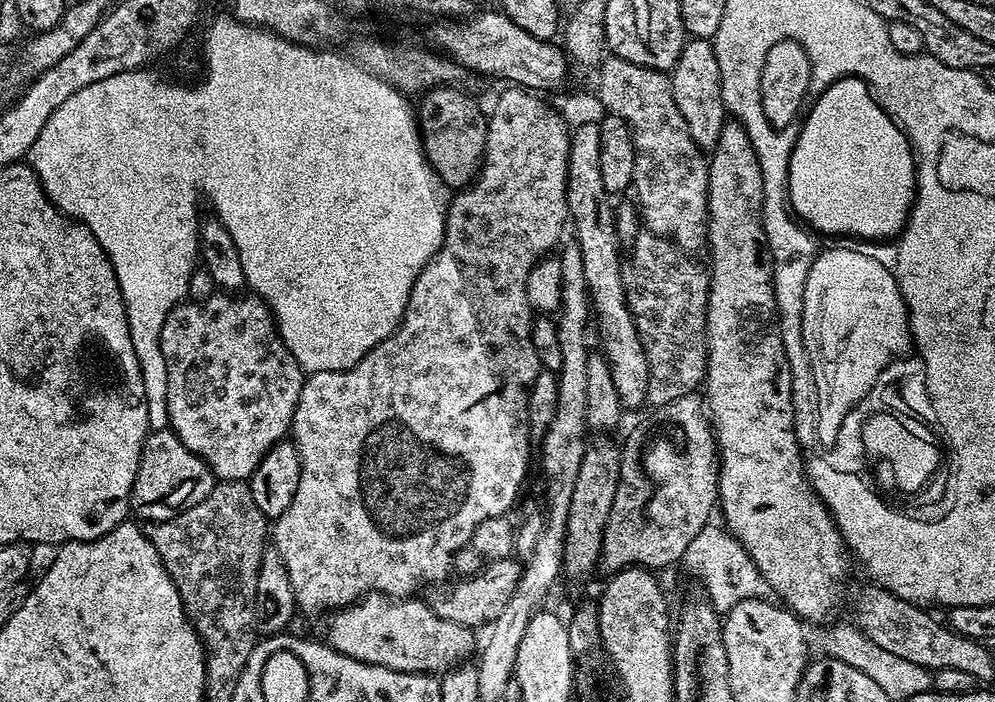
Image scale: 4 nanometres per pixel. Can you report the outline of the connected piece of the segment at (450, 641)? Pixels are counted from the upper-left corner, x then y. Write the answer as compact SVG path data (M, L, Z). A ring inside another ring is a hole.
M369 594L354 604L333 611L327 617L328 629L325 630L323 639L328 647L343 656L361 660L363 664L373 664L389 668L395 672L414 672L417 674L443 674L459 664L465 663L468 656L477 647L473 629L458 626L458 622L446 622L446 618L438 618L434 614L431 604L420 598L400 598Z

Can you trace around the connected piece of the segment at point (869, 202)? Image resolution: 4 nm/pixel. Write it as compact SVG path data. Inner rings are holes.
M840 77L821 92L812 102L810 112L803 117L799 134L796 136L795 146L791 150L791 158L788 163L788 187L786 200L791 211L813 231L824 234L852 235L858 238L866 238L874 242L884 242L897 237L907 225L907 219L911 215L912 205L915 203L915 155L911 147L911 141L897 124L895 119L877 103L873 91L865 85L861 77Z

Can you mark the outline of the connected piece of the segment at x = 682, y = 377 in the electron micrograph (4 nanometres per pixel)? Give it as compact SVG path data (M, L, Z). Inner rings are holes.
M641 230L640 233L630 241L630 248L632 248L632 272L630 268L630 275L626 280L626 291L628 293L628 309L636 323L638 334L642 338L642 344L646 350L646 358L650 366L650 378L648 379L648 398L647 403L652 406L663 406L674 402L674 398L682 398L686 394L697 391L705 383L706 373L708 370L708 277L709 273L704 272L695 264L693 257L687 252L672 243L667 236L659 236L658 234L649 230Z

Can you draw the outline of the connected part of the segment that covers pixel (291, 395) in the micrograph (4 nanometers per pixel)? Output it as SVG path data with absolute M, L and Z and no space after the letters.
M213 294L203 304L181 302L170 310L166 322L160 331L160 349L166 358L168 367L168 388L166 391L166 420L171 431L194 454L198 454L212 469L212 475L217 481L242 480L247 481L254 474L258 462L262 462L265 454L273 448L279 440L289 435L292 426L292 416L296 413L296 403L300 400L300 391L306 379L306 373L298 366L294 354L282 342L280 332L276 329L276 319L272 317L264 301L255 294L248 294L245 300L238 299L232 294Z

